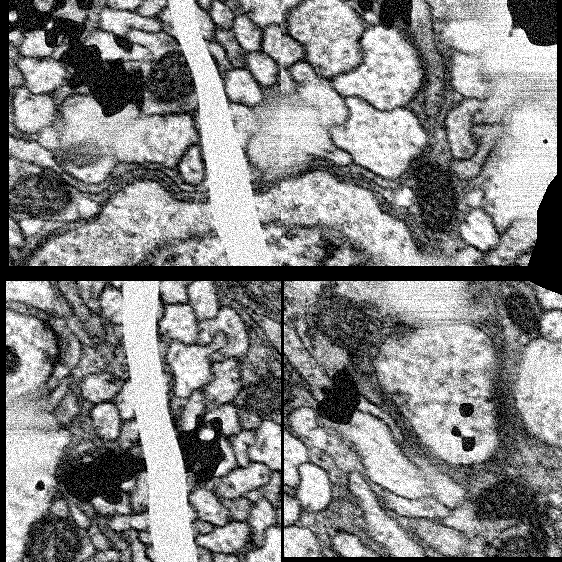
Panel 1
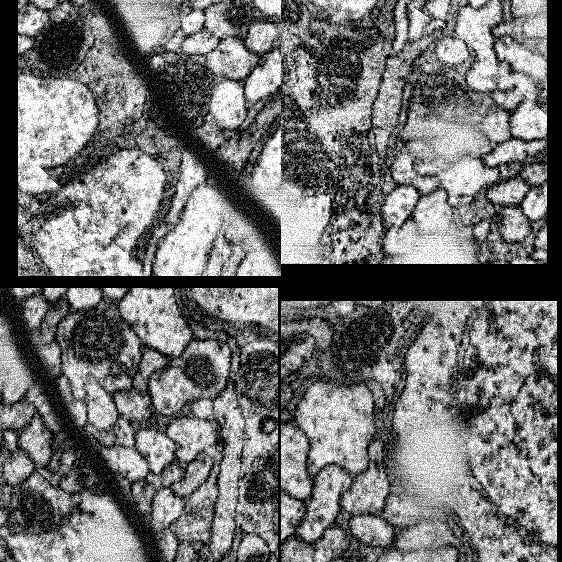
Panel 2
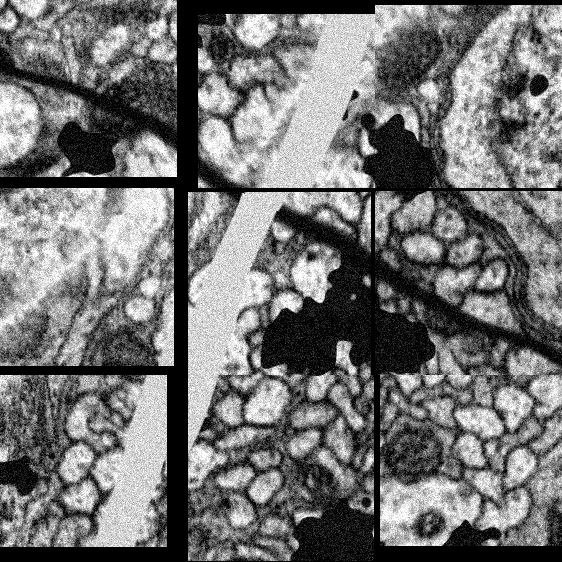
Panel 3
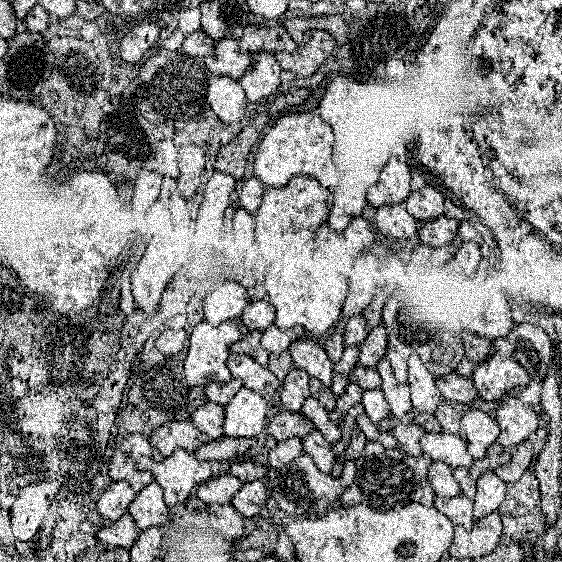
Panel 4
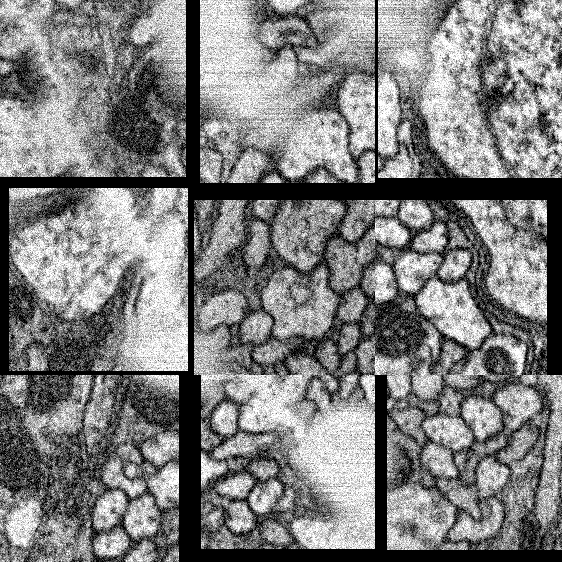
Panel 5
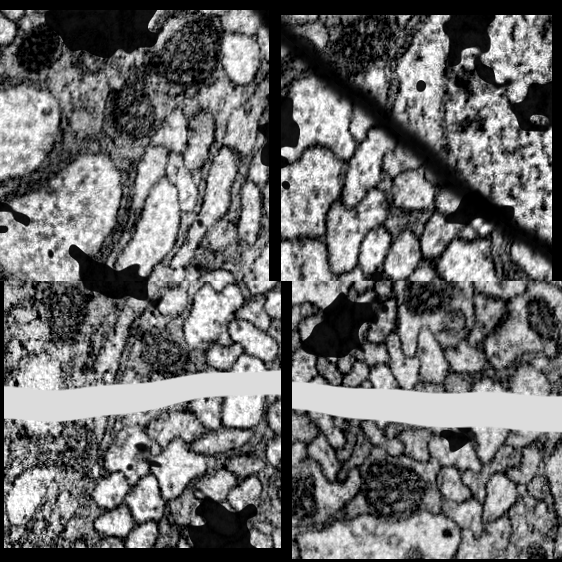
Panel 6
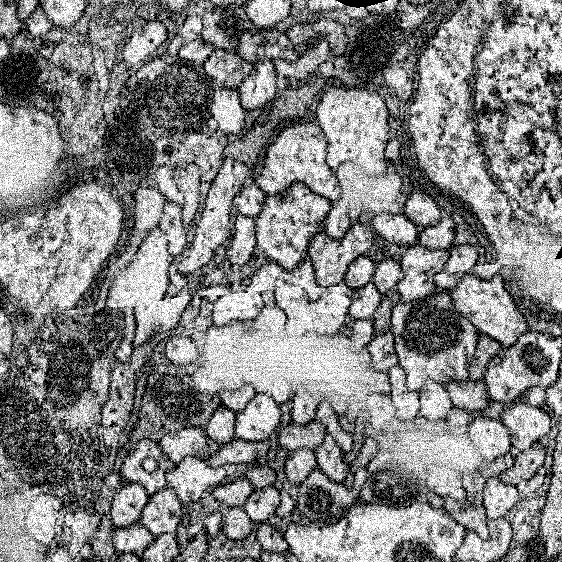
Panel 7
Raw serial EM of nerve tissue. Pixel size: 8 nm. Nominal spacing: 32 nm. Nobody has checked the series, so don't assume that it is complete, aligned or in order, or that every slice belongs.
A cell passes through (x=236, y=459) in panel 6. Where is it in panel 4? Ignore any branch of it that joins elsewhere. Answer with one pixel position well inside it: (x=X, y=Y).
(x=247, y=471)

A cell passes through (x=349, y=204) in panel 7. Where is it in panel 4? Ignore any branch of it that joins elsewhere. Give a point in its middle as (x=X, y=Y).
(x=349, y=197)

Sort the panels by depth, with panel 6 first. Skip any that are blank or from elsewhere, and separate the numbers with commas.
6, 4, 1, 3, 2, 5, 7

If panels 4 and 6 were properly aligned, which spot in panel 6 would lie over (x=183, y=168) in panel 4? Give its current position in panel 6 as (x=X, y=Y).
(x=192, y=144)

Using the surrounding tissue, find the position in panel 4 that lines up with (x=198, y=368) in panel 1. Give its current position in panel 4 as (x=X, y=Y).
(x=178, y=468)

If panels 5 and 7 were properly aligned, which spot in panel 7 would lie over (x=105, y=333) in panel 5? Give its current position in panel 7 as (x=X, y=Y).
(x=105, y=330)

